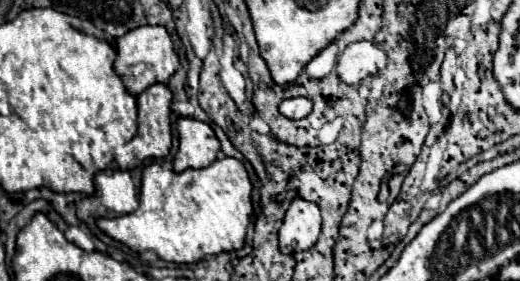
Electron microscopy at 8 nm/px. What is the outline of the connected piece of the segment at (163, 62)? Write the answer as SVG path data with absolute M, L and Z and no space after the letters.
M139 26L135 30L129 30L123 38L117 40L115 72L121 76L123 84L133 96L141 94L151 84L167 82L179 70L179 66L181 66L179 56L173 48L167 28L163 26Z

